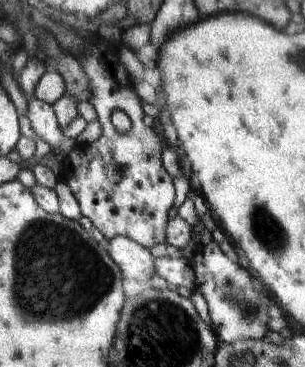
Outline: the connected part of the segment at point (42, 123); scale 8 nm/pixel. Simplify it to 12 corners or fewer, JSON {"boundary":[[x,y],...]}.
{"boundary":[[40,99],[27,102],[32,128],[54,153],[68,155],[76,140],[61,132],[54,110]]}

